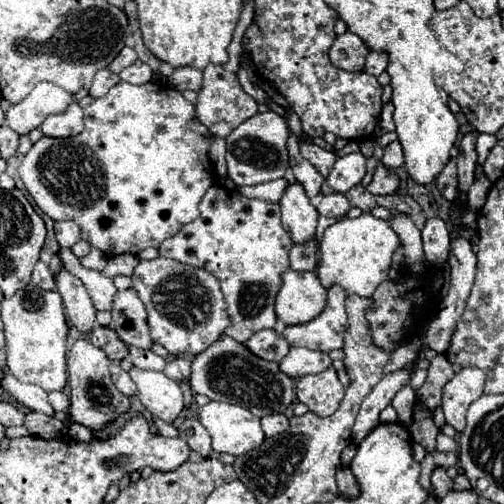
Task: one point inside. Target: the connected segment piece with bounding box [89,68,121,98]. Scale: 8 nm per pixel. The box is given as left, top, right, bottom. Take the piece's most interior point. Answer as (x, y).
(104, 79)

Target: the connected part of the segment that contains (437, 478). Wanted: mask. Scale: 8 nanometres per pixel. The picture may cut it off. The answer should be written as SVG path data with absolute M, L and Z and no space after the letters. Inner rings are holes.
M437 466L437 468L433 470L433 476L431 476L431 486L433 486L435 496L437 496L437 498L443 498L443 496L447 496L447 494L453 490L453 480L447 476L445 468Z

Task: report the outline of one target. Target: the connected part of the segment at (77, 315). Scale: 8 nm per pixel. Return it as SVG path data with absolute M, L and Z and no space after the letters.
M65 268L55 276L55 282L57 282L59 294L63 296L65 312L67 312L71 326L83 334L91 332L97 310L85 290L85 286L81 286L81 282L77 282L77 278L73 278Z

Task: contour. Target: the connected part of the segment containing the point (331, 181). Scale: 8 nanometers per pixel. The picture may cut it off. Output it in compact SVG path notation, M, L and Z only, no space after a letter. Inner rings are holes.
M355 152L355 154L347 154L347 156L341 156L327 180L323 182L321 186L321 194L335 194L335 192L347 192L349 188L361 184L365 176L365 156L361 152Z

